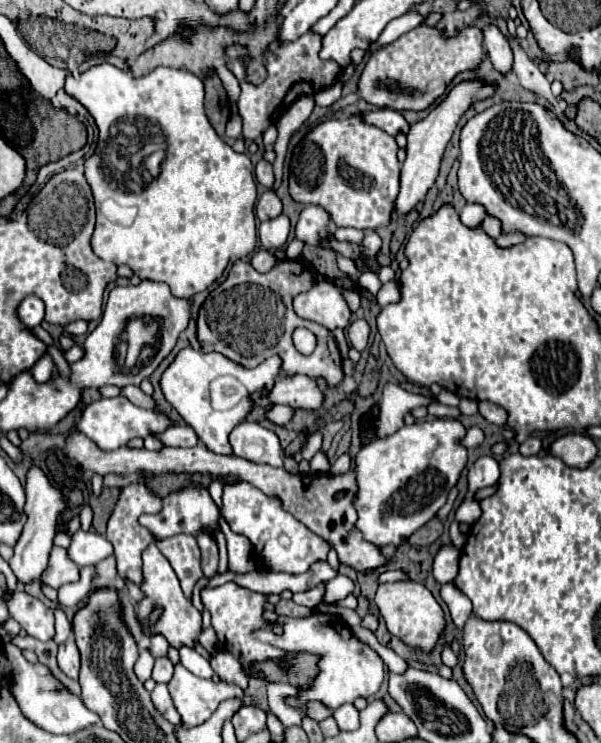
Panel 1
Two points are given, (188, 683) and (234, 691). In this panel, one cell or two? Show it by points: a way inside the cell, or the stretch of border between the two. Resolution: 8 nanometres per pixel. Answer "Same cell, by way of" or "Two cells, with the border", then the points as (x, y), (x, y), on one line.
Same cell, by way of (210, 692)

